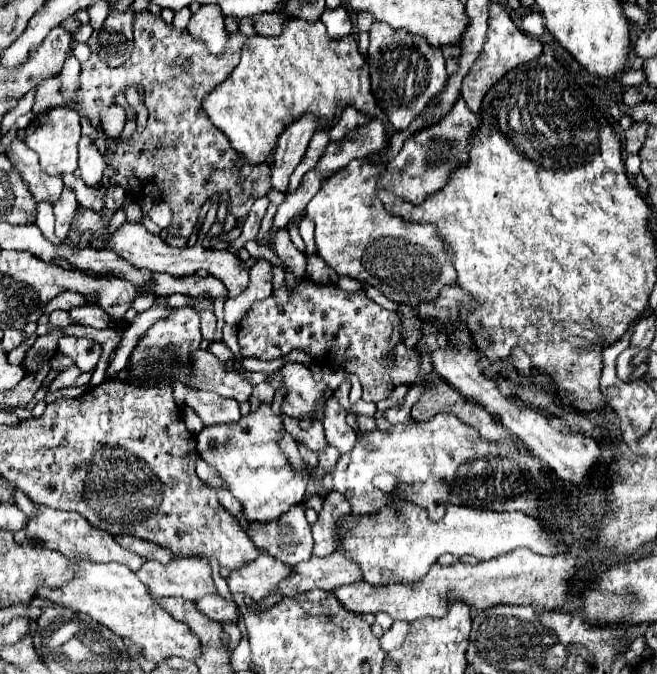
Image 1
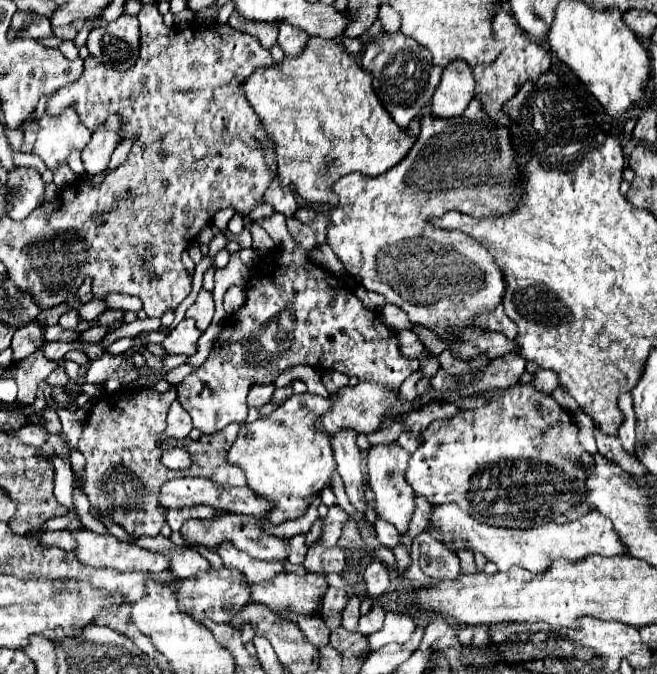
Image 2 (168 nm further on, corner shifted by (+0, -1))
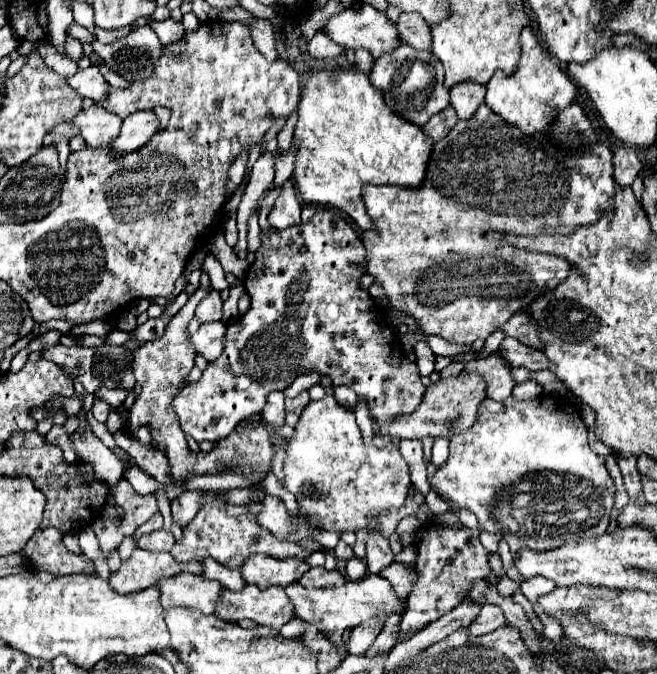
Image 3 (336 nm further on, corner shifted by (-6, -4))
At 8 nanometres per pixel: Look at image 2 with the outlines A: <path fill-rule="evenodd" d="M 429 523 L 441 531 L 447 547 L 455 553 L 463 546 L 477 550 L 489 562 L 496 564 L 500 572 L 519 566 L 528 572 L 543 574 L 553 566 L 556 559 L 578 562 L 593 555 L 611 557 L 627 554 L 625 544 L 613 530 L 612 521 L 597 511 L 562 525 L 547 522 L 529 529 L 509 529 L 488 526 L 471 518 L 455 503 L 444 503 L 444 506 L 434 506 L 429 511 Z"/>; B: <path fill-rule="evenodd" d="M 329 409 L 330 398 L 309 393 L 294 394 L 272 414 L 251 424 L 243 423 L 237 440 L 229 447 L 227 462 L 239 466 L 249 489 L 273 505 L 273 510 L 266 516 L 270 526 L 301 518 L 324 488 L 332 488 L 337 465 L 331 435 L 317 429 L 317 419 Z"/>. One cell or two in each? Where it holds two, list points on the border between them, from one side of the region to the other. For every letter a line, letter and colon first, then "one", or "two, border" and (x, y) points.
A: one
B: one

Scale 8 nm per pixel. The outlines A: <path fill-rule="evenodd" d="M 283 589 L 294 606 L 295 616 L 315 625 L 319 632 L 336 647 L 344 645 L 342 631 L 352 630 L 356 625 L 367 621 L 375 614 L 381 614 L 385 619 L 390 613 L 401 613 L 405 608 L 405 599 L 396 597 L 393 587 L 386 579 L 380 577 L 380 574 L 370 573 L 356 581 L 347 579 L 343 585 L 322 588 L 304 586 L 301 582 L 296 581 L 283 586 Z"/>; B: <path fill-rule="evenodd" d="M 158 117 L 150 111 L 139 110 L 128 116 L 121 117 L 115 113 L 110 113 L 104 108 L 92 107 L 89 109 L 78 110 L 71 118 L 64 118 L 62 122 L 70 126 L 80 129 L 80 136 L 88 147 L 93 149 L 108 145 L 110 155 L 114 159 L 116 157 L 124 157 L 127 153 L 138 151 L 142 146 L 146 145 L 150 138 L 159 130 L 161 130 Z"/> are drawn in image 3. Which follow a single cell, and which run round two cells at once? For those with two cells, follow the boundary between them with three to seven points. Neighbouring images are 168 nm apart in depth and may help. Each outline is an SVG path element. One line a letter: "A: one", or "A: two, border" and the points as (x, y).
A: one
B: two, border (123, 117), (118, 133), (108, 145)

